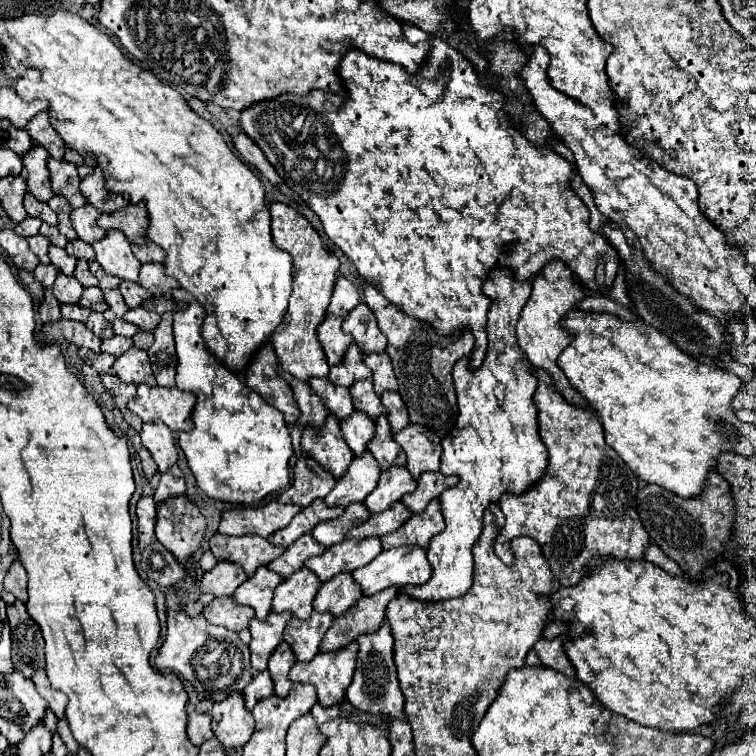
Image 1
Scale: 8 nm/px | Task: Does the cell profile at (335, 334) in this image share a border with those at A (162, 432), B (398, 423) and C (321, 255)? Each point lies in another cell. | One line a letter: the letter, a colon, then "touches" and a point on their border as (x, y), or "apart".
A: apart
B: apart
C: touches (320, 341)

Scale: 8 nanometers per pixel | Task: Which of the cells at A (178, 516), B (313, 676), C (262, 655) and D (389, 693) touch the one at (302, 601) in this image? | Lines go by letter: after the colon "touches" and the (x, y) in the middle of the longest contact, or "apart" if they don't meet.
A: apart
B: apart
C: touches (283, 611)
D: apart

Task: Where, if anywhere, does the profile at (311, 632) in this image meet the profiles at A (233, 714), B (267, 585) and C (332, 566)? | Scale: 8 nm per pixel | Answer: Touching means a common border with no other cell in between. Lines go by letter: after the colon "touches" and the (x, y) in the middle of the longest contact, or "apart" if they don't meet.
A: apart
B: apart
C: apart

